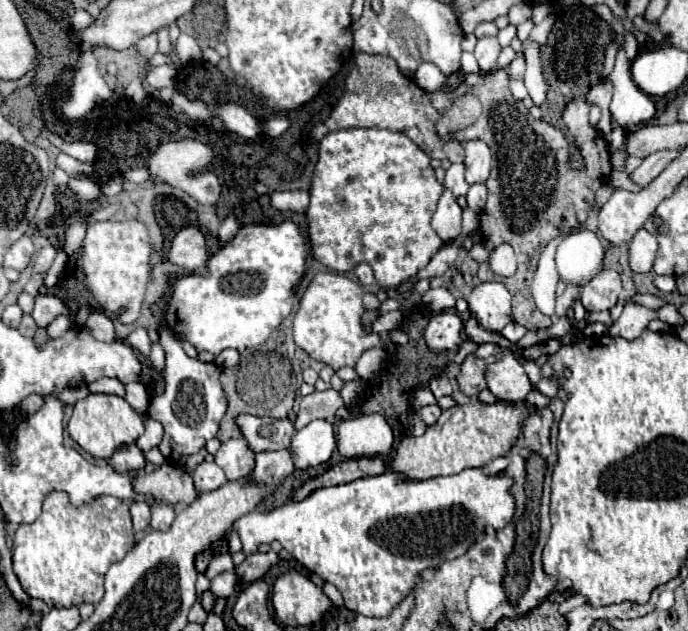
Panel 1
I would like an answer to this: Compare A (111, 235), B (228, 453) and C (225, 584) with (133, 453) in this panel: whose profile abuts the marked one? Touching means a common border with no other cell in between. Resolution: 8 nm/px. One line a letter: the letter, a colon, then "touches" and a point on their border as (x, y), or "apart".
A: apart
B: apart
C: apart

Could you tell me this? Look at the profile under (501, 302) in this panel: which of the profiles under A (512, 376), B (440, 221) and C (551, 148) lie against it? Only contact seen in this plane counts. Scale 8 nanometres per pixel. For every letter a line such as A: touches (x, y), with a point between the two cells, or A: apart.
A: apart
B: apart
C: touches (507, 290)

